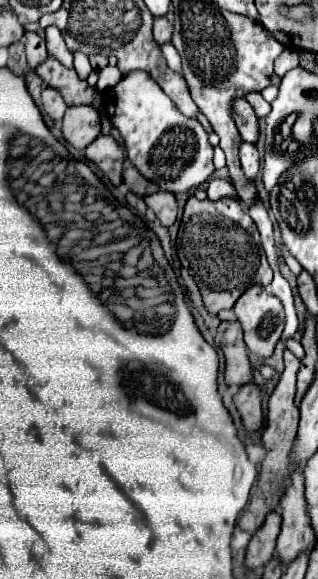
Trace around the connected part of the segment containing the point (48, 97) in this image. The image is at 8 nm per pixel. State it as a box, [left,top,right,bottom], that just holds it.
[41,88,67,122]

